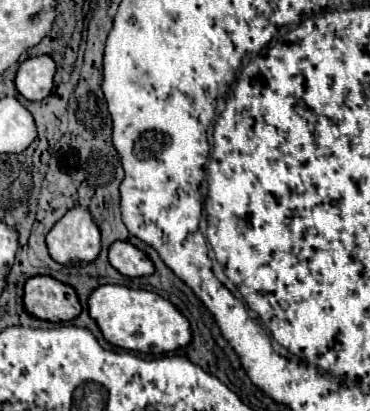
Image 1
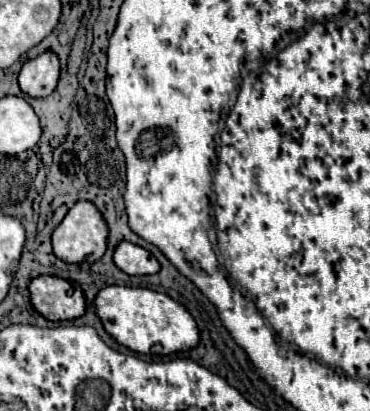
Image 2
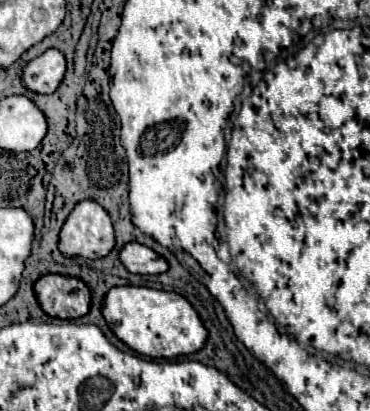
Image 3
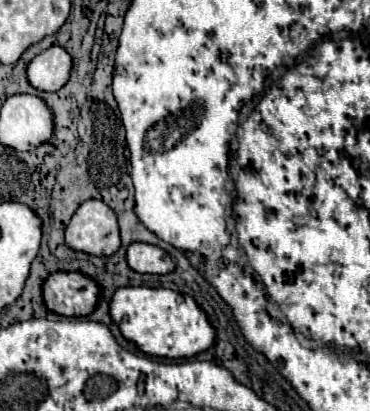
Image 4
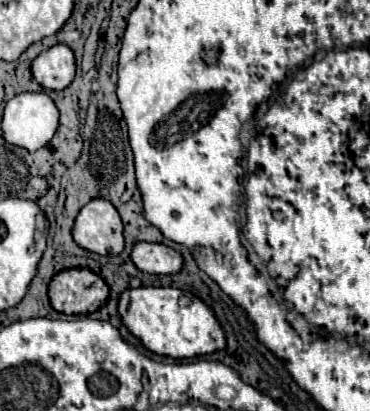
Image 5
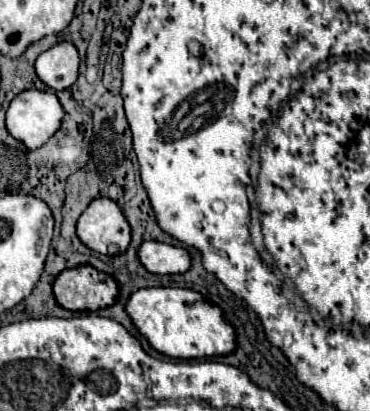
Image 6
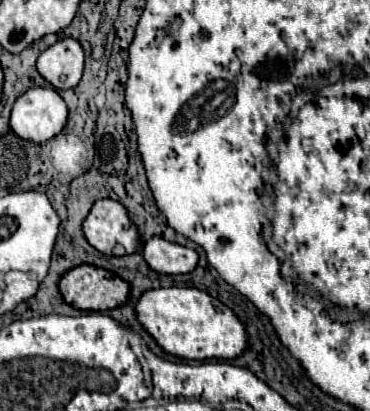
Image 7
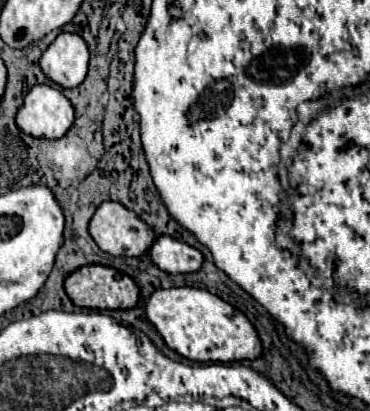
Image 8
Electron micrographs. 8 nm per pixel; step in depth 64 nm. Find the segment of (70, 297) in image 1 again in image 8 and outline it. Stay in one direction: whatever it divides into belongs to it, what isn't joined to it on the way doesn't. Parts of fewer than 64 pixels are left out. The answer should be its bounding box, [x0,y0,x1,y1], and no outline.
[64,264,140,310]

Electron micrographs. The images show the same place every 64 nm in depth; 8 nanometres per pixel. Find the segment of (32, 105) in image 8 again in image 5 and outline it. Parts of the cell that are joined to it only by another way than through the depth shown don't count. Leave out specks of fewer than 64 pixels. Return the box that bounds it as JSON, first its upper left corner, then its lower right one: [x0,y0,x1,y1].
[2,92,60,150]

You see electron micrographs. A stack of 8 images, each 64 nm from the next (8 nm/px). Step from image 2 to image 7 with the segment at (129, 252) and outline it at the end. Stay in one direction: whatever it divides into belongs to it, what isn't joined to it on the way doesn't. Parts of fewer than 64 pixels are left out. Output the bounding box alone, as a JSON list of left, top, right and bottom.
[144,238,198,274]

